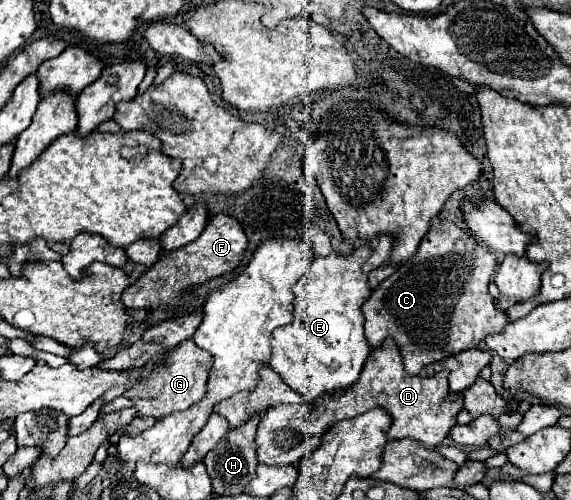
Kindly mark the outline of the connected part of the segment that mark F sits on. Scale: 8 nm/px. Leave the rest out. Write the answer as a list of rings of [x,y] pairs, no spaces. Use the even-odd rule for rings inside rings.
[[[216,214],[206,222],[204,232],[194,242],[172,252],[162,252],[158,262],[152,264],[152,268],[148,268],[134,284],[130,284],[122,292],[120,300],[128,308],[146,308],[146,310],[180,304],[186,288],[198,286],[216,276],[232,272],[240,264],[246,246],[248,238],[240,228],[238,220],[228,214]]]

